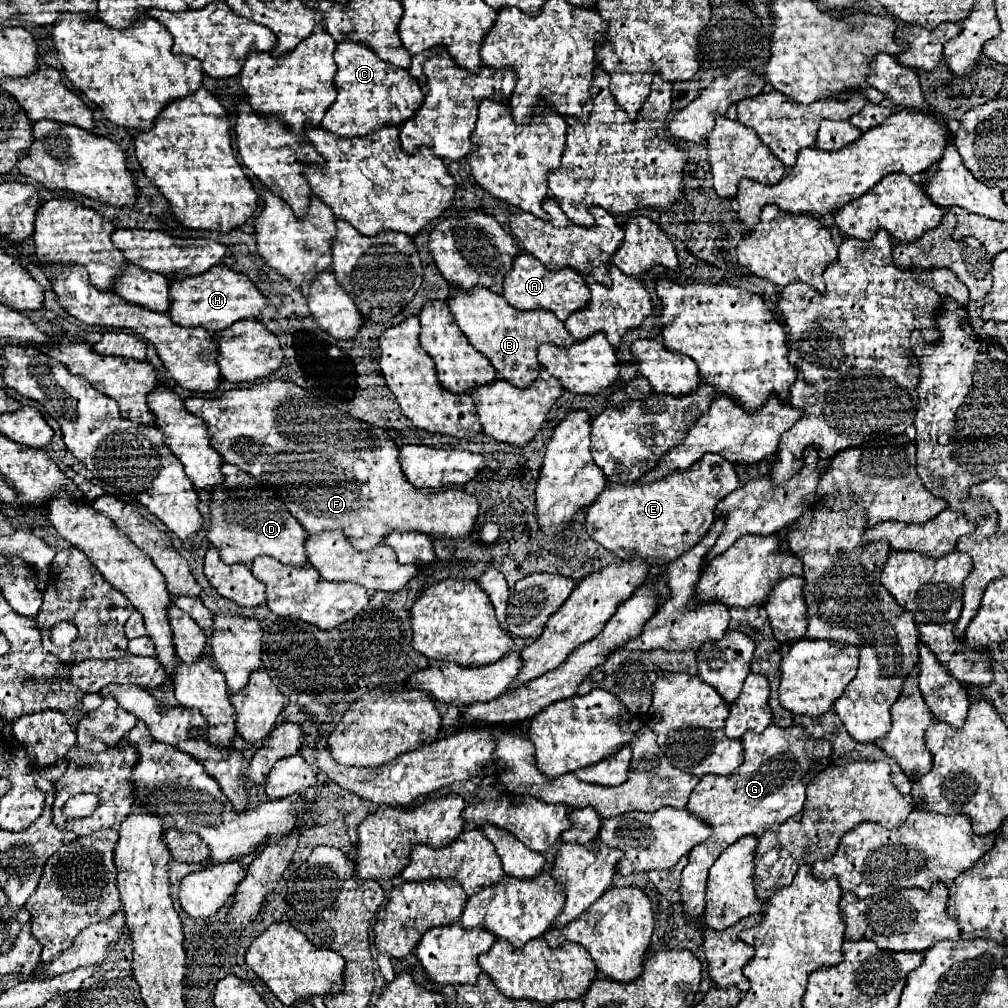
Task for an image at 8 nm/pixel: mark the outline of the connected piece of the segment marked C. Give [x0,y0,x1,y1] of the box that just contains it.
[321,41,423,137]

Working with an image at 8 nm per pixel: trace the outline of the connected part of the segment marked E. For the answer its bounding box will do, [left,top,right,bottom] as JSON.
[585,453,739,567]

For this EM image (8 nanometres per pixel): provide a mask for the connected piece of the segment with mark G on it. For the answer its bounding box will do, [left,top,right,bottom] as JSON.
[681,723,831,917]

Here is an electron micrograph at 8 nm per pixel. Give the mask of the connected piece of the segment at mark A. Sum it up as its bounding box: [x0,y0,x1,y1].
[503,253,591,321]

